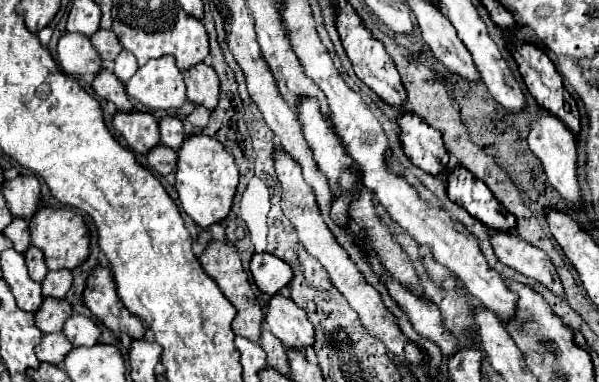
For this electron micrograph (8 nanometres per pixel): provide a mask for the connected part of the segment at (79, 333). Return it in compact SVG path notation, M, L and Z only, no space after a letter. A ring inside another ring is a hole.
M73 313L65 321L63 333L73 343L73 347L97 345L99 343L99 335L101 335L99 327L89 317L83 317L83 315L77 315L77 313Z

